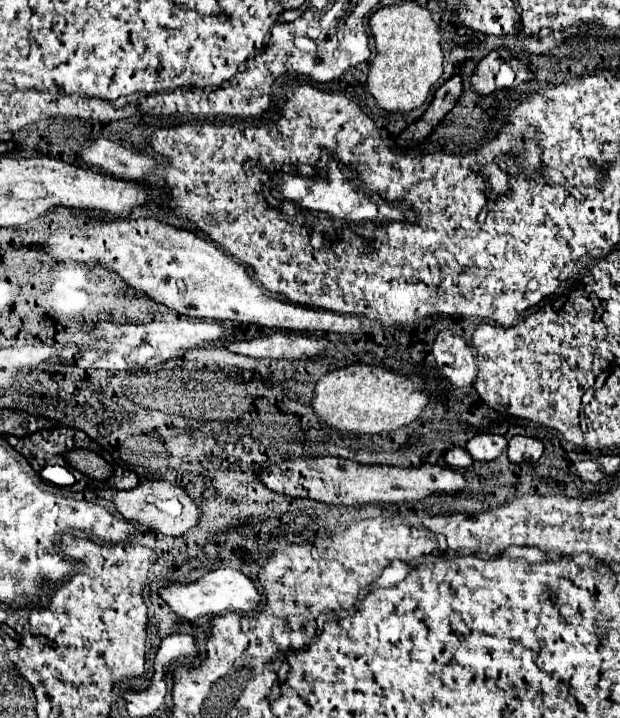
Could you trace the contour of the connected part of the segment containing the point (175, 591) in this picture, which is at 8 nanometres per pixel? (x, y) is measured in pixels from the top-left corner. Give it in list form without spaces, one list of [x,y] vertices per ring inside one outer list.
[[[216,568],[204,574],[200,580],[190,582],[190,584],[170,584],[166,588],[158,590],[160,598],[170,606],[170,610],[186,620],[196,620],[196,618],[214,618],[222,616],[228,612],[240,612],[246,614],[254,610],[260,602],[260,594],[254,588],[254,582],[242,574],[240,570],[234,568]]]

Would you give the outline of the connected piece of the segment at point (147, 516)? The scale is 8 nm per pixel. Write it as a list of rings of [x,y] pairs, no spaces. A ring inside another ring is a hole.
[[[140,480],[136,488],[132,490],[120,490],[112,498],[116,510],[122,514],[124,520],[132,524],[142,524],[152,532],[160,532],[164,536],[182,536],[200,520],[200,510],[194,504],[194,500],[180,488],[164,480]],[[174,502],[180,502],[182,510],[174,512]]]

